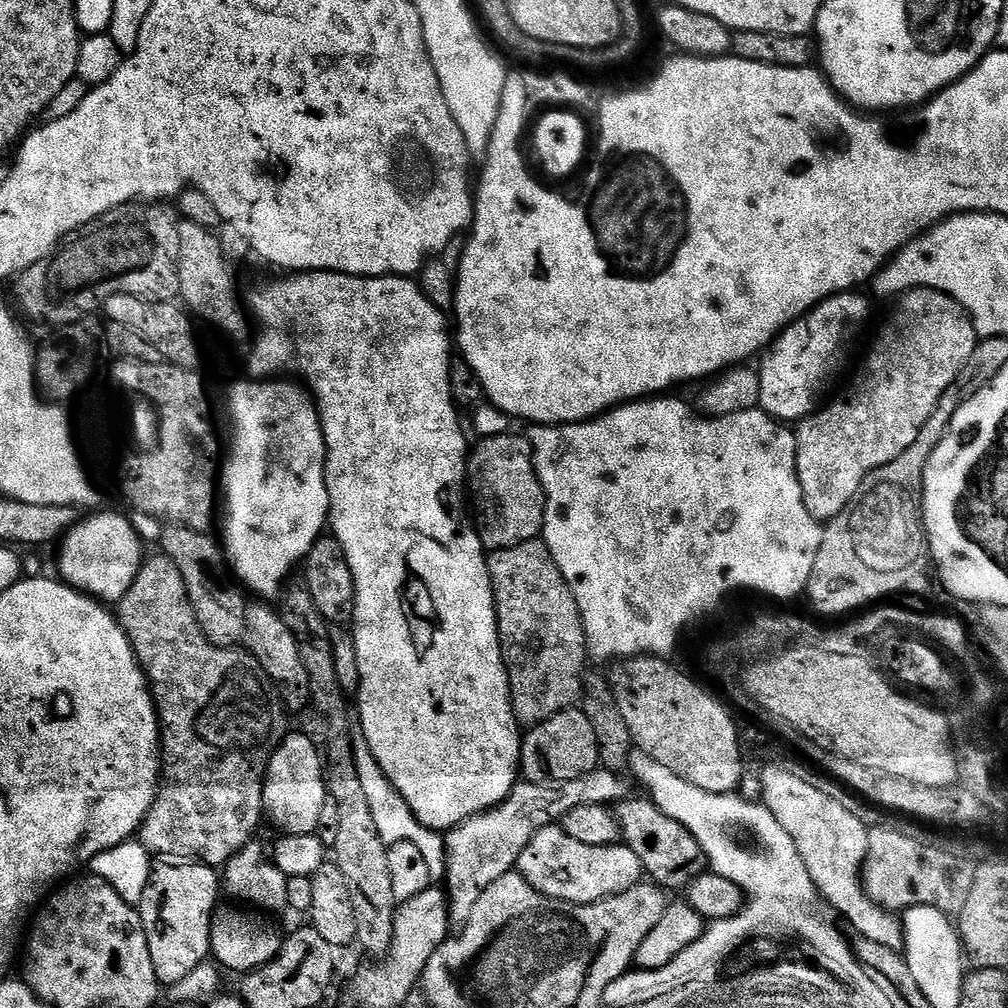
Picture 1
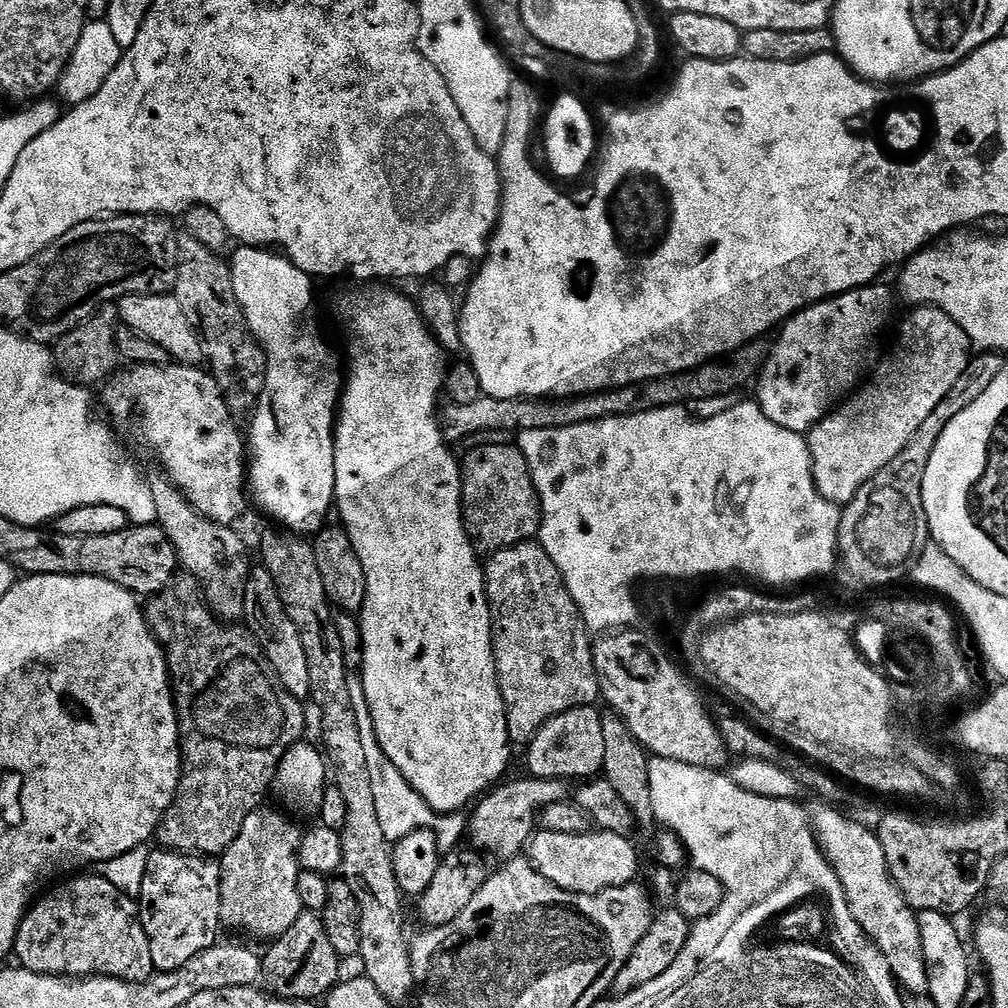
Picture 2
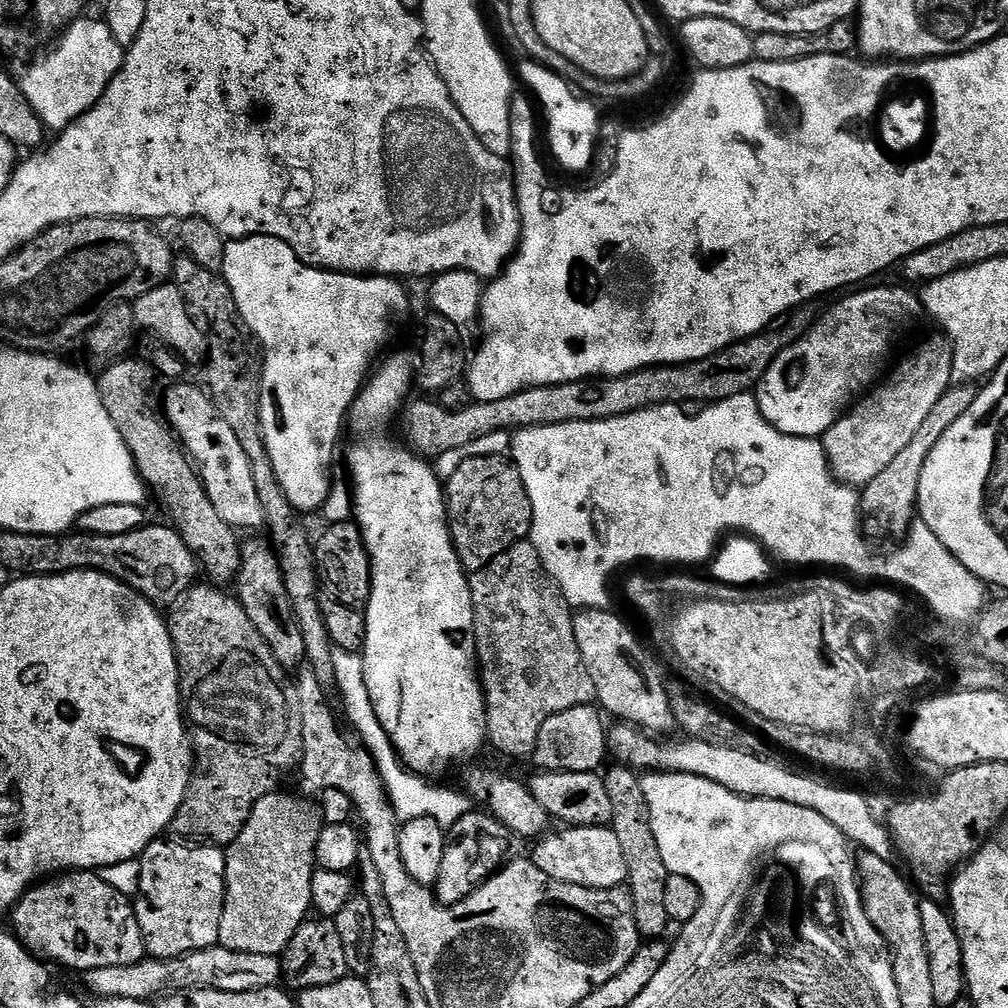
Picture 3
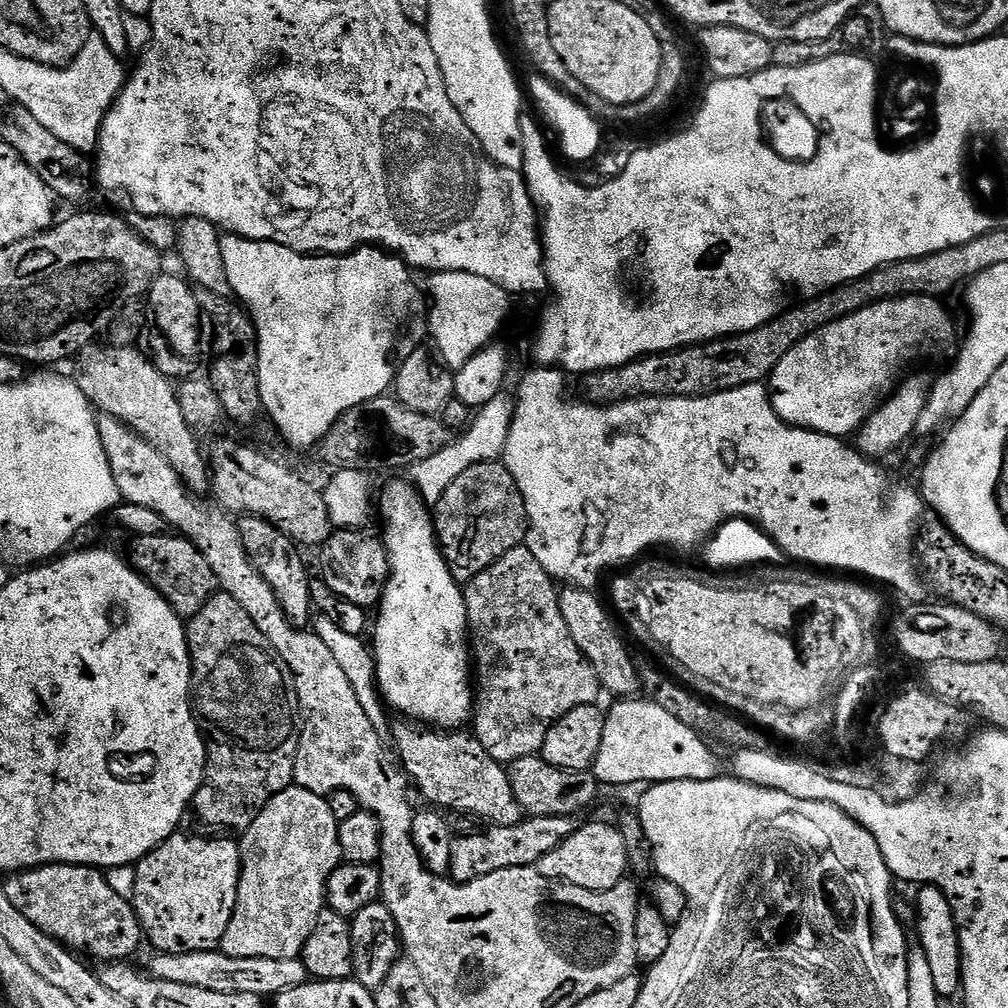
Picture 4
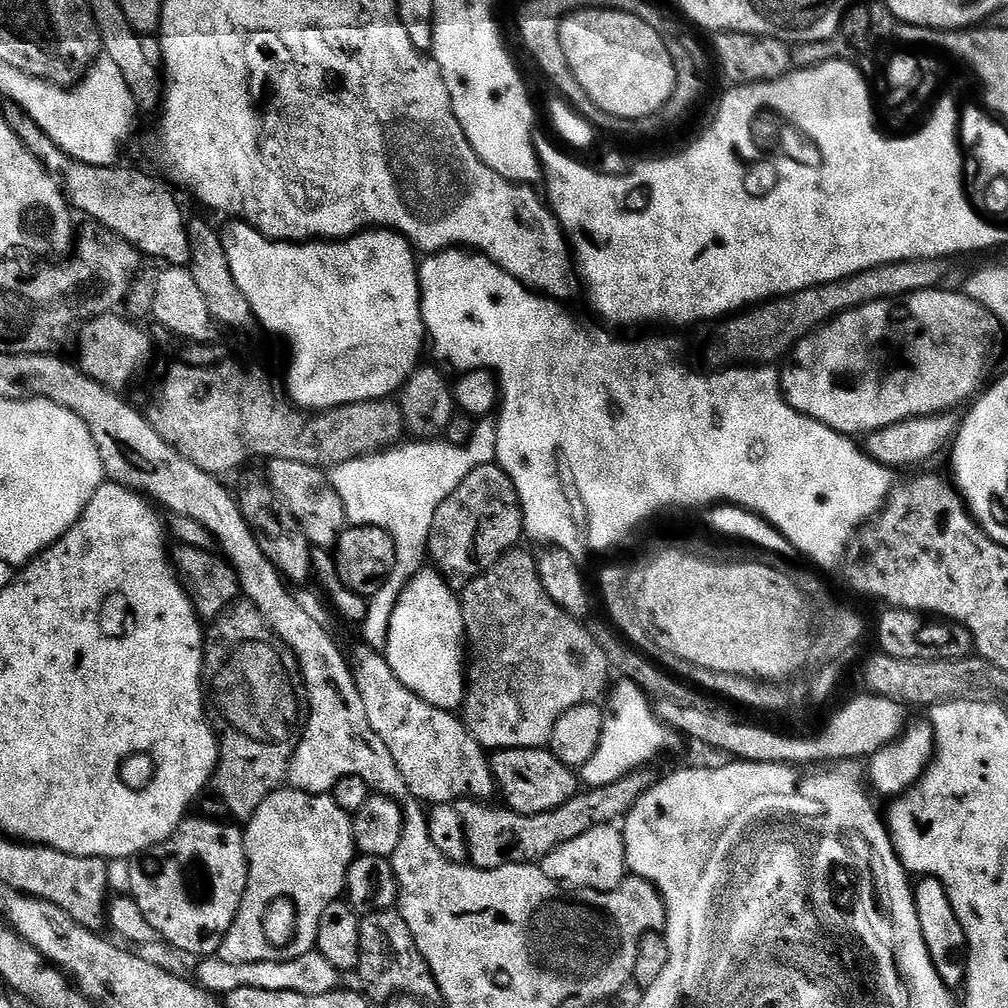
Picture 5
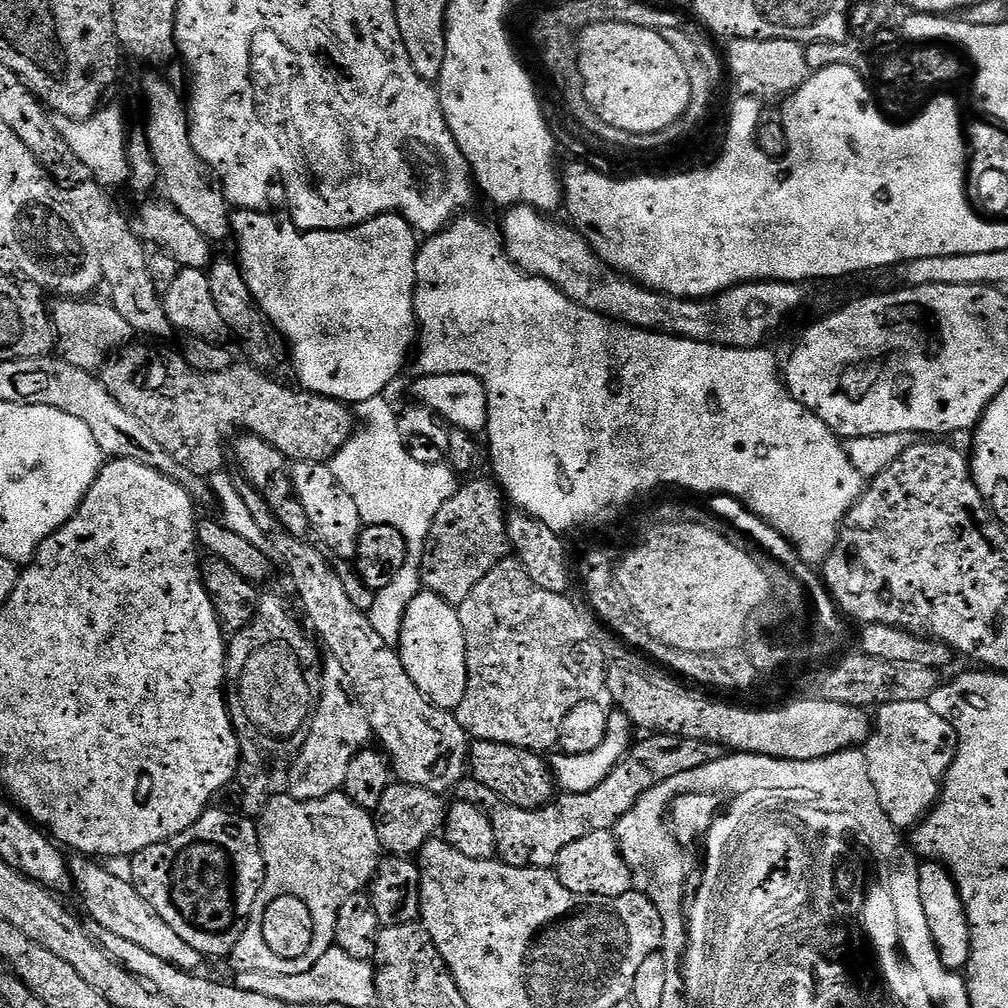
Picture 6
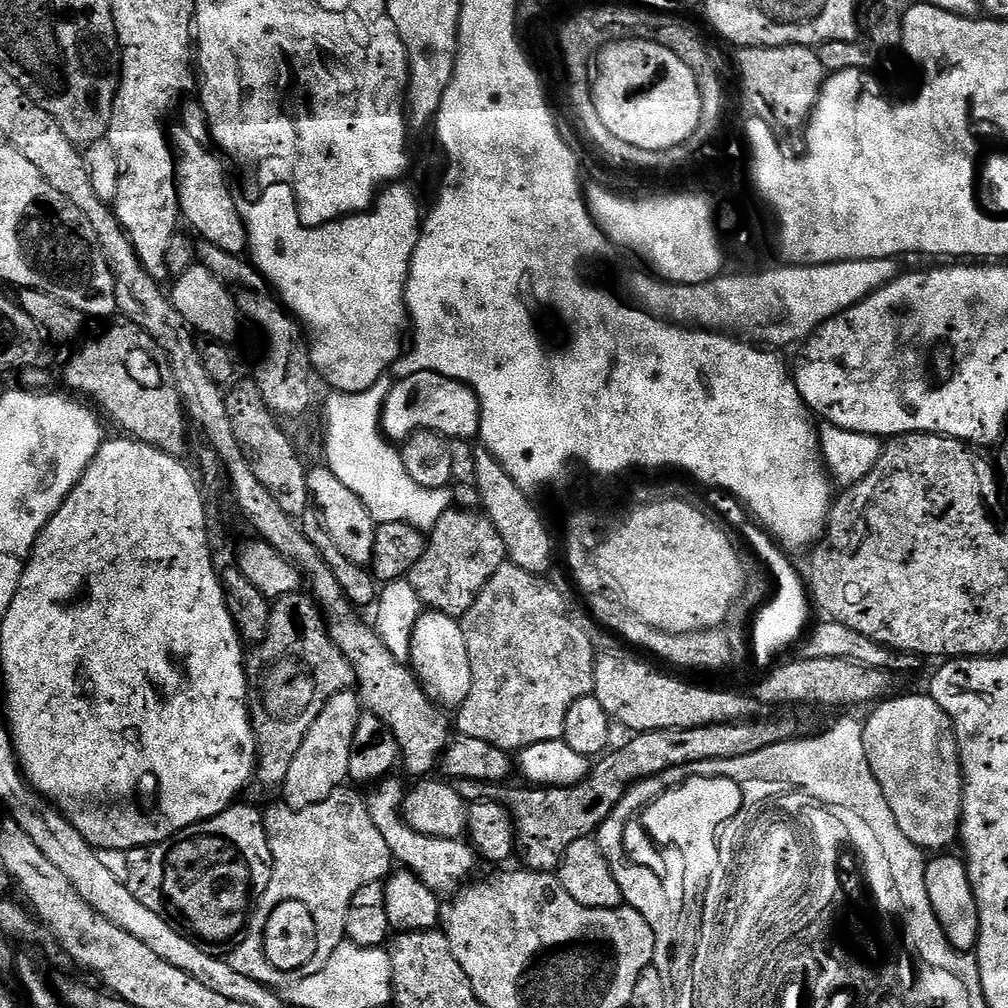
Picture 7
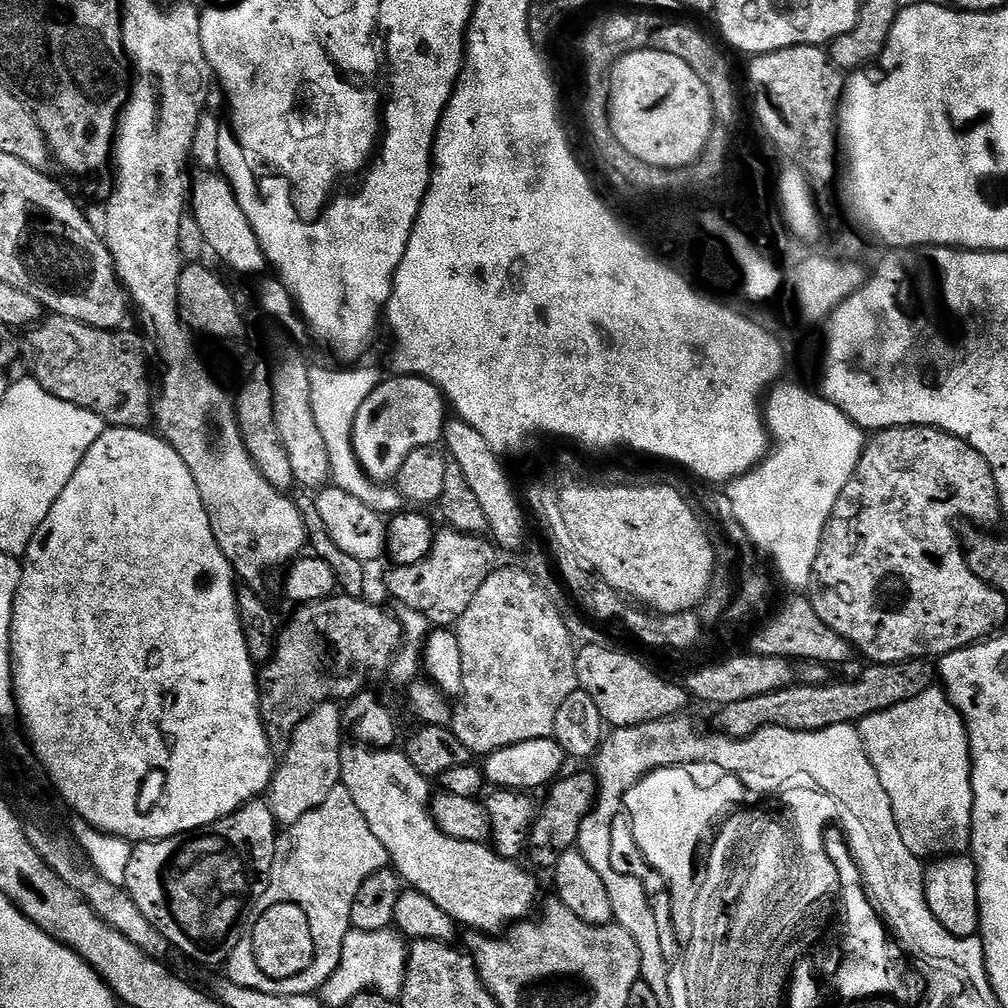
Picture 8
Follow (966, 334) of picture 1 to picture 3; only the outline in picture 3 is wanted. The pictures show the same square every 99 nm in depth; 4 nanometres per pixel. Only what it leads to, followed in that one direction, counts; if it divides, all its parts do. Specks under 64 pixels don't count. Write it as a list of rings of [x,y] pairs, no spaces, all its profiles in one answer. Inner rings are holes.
[[[947,339],[928,340],[917,352],[912,352],[892,373],[887,373],[883,382],[877,383],[863,398],[857,399],[852,407],[840,417],[839,422],[830,426],[830,430],[822,437],[824,453],[828,459],[828,464],[832,468],[832,475],[842,484],[853,486],[863,486],[869,484],[890,462],[894,462],[894,457],[906,450],[910,446],[910,438],[920,427],[922,421],[930,415],[930,410],[938,406],[938,398],[946,394],[949,388],[953,387],[952,378],[952,345]]]

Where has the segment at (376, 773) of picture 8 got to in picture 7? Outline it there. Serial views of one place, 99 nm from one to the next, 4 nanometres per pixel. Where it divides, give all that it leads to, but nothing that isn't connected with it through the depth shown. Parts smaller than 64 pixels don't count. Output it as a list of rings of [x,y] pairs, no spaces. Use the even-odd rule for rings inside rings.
[[[385,778],[371,789],[372,793],[367,793],[366,803],[368,813],[378,826],[382,838],[386,838],[386,846],[390,846],[393,861],[401,869],[413,872],[426,887],[432,889],[437,894],[451,893],[459,889],[461,885],[469,879],[468,875],[475,870],[478,865],[478,857],[471,845],[463,839],[443,840],[442,838],[430,838],[426,834],[418,834],[404,821],[403,807],[406,795],[406,784],[397,778]]]

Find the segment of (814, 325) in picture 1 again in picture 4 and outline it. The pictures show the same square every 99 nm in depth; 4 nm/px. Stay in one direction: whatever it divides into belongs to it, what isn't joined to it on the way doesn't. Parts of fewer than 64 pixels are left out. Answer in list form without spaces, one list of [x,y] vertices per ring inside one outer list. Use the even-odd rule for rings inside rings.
[[[899,296],[893,300],[880,300],[877,304],[866,306],[846,318],[822,326],[822,330],[810,334],[810,338],[802,338],[802,342],[798,342],[798,346],[794,346],[794,350],[790,350],[790,354],[786,354],[786,358],[782,358],[782,362],[778,362],[778,366],[774,366],[770,377],[770,395],[778,418],[791,424],[793,428],[809,428],[811,432],[821,432],[827,436],[848,438],[851,432],[853,435],[867,422],[868,417],[896,391],[905,375],[904,367],[914,363],[916,356],[923,354],[924,348],[948,348],[951,346],[952,339],[956,336],[956,324],[952,321],[951,314],[940,304],[943,303],[935,296]]]

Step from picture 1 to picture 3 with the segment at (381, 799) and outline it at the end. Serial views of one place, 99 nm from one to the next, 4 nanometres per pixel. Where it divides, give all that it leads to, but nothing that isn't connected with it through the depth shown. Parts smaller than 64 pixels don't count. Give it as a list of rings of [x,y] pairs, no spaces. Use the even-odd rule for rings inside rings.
[[[333,647],[332,657],[334,658],[334,687],[340,691],[340,696],[344,699],[344,708],[348,711],[348,720],[356,727],[357,733],[355,732],[355,735],[374,758],[378,774],[388,792],[388,800],[392,804],[392,809],[396,811],[397,821],[434,818],[434,822],[438,822],[438,826],[451,830],[454,822],[458,822],[463,816],[467,816],[473,811],[474,801],[472,797],[464,790],[455,792],[452,788],[435,788],[431,779],[410,771],[400,759],[399,754],[396,753],[396,747],[390,742],[386,730],[382,730],[382,722],[378,722],[374,702],[370,702],[370,689],[366,686],[363,655]]]

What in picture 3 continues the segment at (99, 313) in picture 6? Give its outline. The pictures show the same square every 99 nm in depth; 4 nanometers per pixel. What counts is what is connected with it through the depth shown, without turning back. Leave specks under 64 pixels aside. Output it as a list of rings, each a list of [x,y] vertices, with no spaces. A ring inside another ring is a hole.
[[[139,358],[118,360],[105,368],[108,369],[98,376],[102,406],[106,406],[106,414],[114,418],[114,426],[118,426],[118,434],[122,434],[134,458],[140,479],[151,491],[153,488],[168,507],[171,523],[195,554],[203,575],[205,572],[213,585],[228,586],[240,574],[241,537],[236,537],[239,536],[237,529],[222,522],[222,514],[214,510],[214,502],[210,502],[210,494],[206,494],[196,465],[176,439],[176,433],[168,427],[164,413],[158,407],[158,392],[156,396],[152,389],[158,383],[156,373]]]

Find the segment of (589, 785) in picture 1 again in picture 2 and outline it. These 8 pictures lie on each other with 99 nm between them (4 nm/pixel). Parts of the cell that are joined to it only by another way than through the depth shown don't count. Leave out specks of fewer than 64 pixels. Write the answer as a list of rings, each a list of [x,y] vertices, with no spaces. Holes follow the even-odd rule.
[[[509,779],[493,787],[491,791],[475,801],[468,816],[466,836],[469,841],[472,839],[471,847],[477,853],[489,852],[490,855],[497,856],[500,862],[517,859],[527,849],[537,831],[541,808],[546,807],[547,804],[558,804],[569,799],[569,781],[523,779],[512,781]]]

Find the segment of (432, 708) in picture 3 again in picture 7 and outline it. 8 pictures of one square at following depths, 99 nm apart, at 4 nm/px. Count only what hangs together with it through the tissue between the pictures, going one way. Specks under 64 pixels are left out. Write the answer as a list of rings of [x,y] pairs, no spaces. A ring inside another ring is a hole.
[[[424,610],[413,627],[412,654],[410,667],[416,673],[416,679],[424,688],[424,693],[432,699],[432,703],[441,709],[459,710],[470,694],[470,654],[466,654],[466,638],[460,629],[460,620],[455,616],[447,616],[441,612]]]

